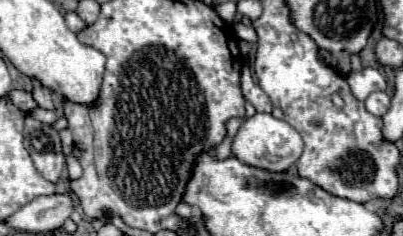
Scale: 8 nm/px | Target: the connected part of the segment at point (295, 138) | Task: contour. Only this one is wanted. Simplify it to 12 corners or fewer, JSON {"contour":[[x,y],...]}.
{"contour":[[255,113],[231,153],[267,171],[287,171],[303,139],[287,121]]}

